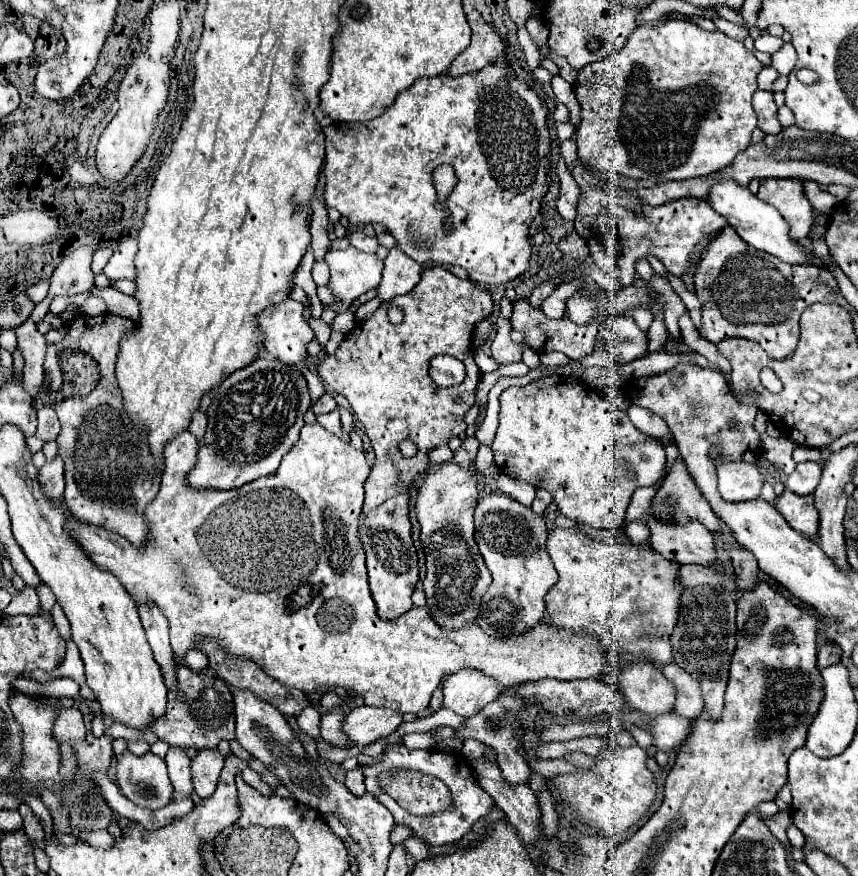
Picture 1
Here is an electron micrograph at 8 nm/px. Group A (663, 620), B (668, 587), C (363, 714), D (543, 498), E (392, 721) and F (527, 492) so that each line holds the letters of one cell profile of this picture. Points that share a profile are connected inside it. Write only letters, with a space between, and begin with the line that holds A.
A B
C E
D
F

